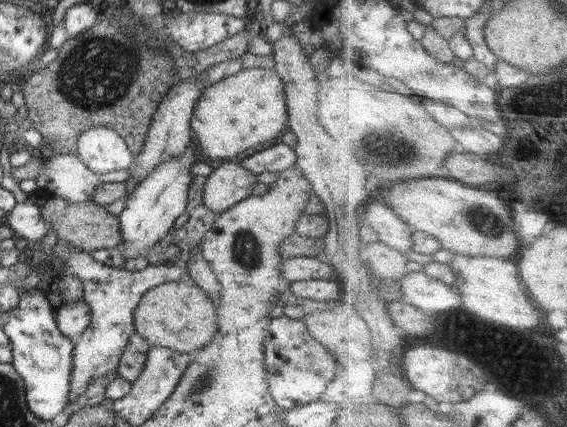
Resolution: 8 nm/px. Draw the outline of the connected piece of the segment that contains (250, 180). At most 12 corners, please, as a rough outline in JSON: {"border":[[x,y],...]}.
{"border":[[239,161],[214,165],[203,205],[220,213],[252,195],[256,175]]}

